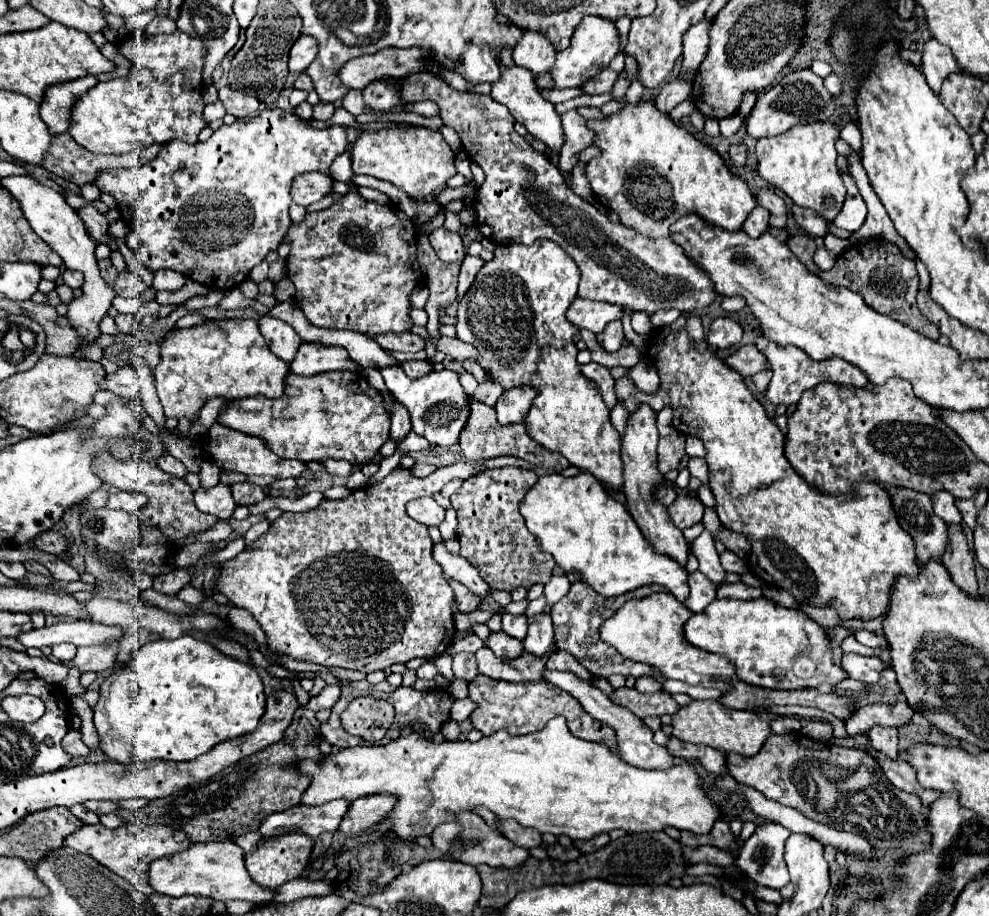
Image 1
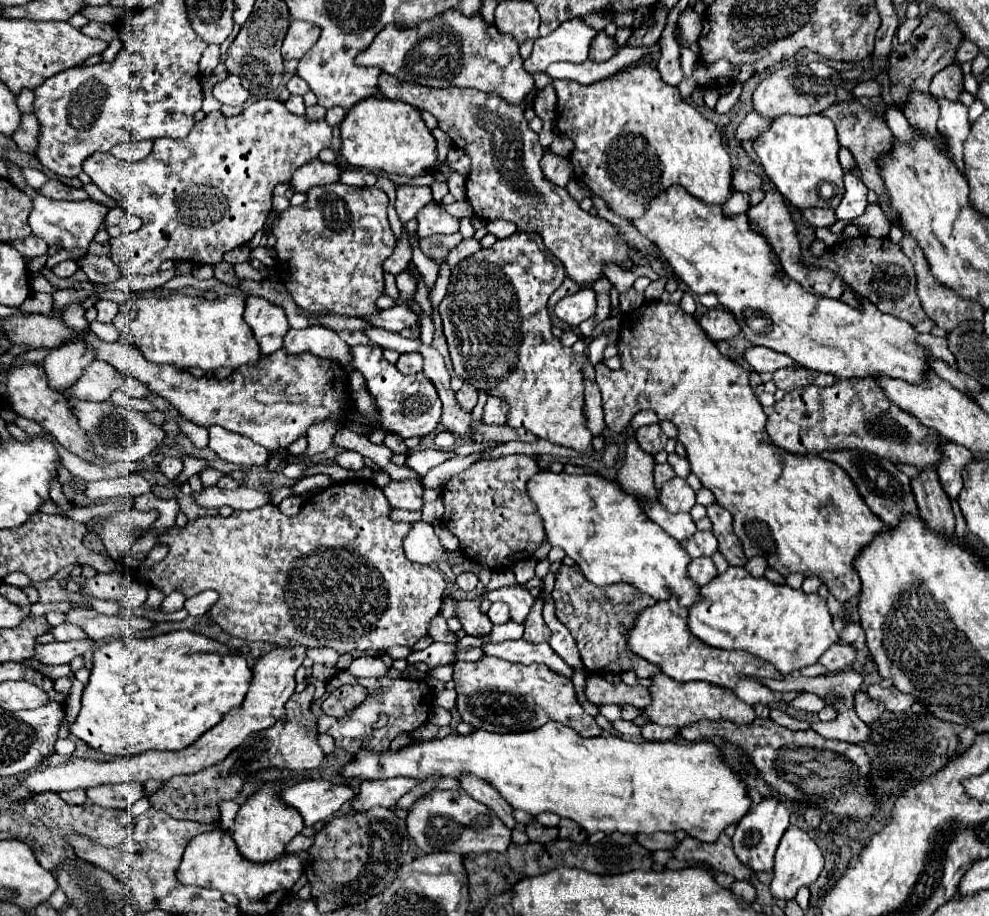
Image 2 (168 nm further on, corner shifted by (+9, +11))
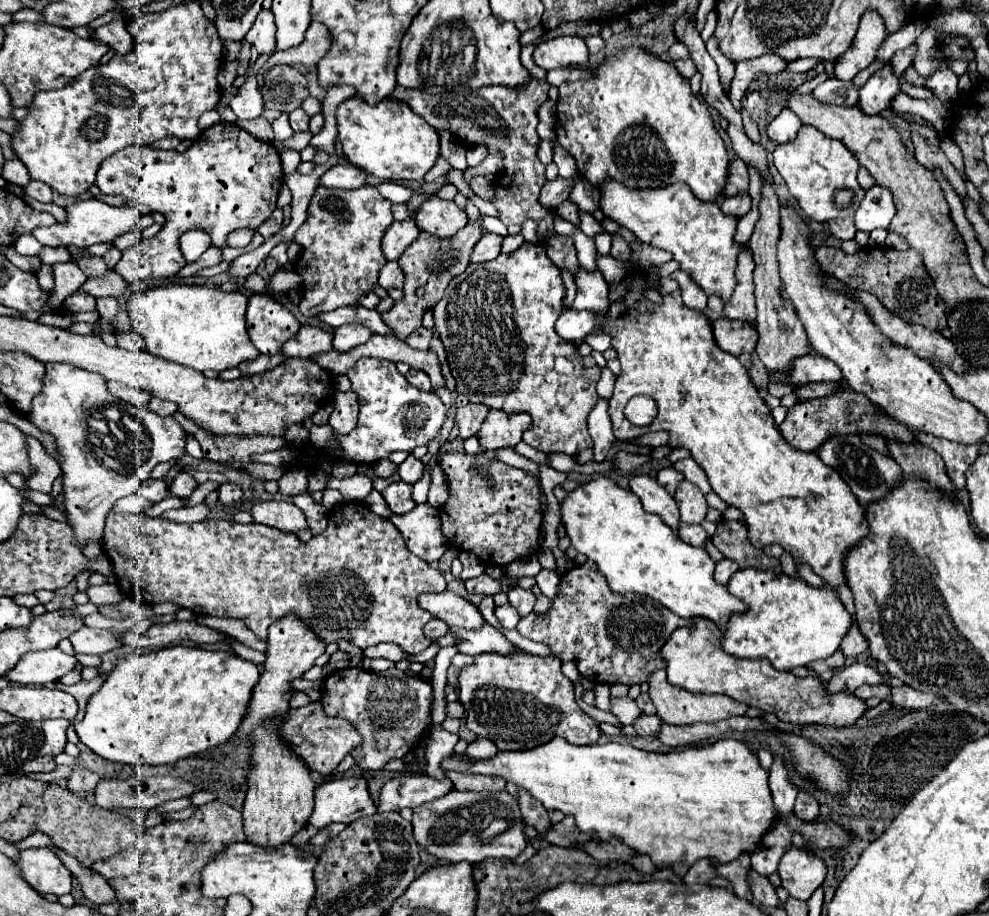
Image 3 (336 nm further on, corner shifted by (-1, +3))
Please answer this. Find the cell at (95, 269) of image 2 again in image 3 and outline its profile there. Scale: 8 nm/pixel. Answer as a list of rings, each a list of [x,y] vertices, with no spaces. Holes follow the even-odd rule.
[[[83,257],[77,261],[77,265],[87,277],[105,277],[109,273],[109,267],[103,257]]]

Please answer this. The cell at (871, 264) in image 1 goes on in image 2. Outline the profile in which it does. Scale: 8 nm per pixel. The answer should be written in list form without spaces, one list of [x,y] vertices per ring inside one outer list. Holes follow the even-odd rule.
[[[799,227],[799,241],[801,241],[801,251],[805,253],[805,261],[811,265],[825,265],[833,269],[835,273],[841,273],[861,297],[869,299],[879,311],[893,315],[897,319],[907,321],[913,325],[919,333],[929,333],[935,323],[925,315],[921,301],[917,297],[917,283],[915,283],[915,271],[911,261],[901,253],[899,243],[893,243],[887,237],[871,237],[871,235],[861,235],[857,239],[845,239],[839,245],[827,249],[821,257],[813,257],[809,247],[815,241],[815,229],[813,227]]]

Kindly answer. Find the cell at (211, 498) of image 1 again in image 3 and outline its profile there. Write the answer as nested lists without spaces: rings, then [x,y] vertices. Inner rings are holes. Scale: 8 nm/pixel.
[[[263,501],[253,505],[251,515],[255,523],[263,523],[269,527],[277,527],[287,533],[297,533],[307,527],[305,513],[287,501]]]

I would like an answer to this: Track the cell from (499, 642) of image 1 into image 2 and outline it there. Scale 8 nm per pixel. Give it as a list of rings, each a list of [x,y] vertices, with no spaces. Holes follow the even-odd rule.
[[[469,599],[455,601],[455,617],[461,621],[463,631],[467,635],[483,637],[483,635],[489,635],[493,629],[493,623],[485,613],[481,613],[477,601],[469,601]]]

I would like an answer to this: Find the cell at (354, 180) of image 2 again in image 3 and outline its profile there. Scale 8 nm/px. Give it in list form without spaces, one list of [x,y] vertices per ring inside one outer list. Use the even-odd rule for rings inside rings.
[[[379,183],[379,185],[375,185],[375,189],[385,199],[389,199],[391,203],[407,203],[415,195],[415,189],[403,187],[403,185],[397,185],[397,183]]]

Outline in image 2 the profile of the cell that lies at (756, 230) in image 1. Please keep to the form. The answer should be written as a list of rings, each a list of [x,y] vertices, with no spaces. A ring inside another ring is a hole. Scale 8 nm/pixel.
[[[733,191],[731,197],[723,203],[723,213],[725,215],[739,215],[749,209],[749,195],[741,191]]]

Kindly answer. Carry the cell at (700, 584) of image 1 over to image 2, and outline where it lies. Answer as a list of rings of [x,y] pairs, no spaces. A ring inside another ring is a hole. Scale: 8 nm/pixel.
[[[711,557],[693,559],[693,563],[689,565],[689,577],[691,577],[699,587],[705,585],[705,583],[709,583],[715,575],[717,575],[717,569],[715,569]]]

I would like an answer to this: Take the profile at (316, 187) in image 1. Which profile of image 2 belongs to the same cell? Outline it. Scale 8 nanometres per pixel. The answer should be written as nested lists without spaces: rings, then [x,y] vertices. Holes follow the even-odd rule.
[[[313,159],[297,169],[291,179],[291,189],[295,193],[307,193],[313,185],[329,185],[339,181],[341,169],[335,163],[323,163],[319,159]]]

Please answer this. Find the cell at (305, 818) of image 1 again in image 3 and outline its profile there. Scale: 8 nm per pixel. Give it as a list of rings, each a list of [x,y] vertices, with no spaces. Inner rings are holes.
[[[361,777],[325,781],[317,787],[315,813],[311,823],[317,829],[325,829],[329,823],[353,823],[359,817],[375,815],[377,807],[369,797],[367,781]]]

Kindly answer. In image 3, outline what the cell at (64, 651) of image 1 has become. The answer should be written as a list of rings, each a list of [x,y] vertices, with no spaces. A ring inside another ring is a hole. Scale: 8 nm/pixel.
[[[85,625],[79,631],[75,631],[69,637],[69,641],[73,643],[75,653],[87,653],[87,655],[103,655],[107,651],[121,647],[121,643],[115,639],[115,635],[111,631],[89,629]]]

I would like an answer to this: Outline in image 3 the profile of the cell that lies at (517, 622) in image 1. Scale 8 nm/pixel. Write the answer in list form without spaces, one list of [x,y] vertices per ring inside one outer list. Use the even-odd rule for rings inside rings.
[[[505,603],[505,605],[501,605],[501,607],[495,607],[495,615],[497,615],[501,627],[505,627],[505,629],[515,629],[517,623],[519,623],[519,619],[521,619],[521,617],[517,615],[515,607],[509,605],[509,603]]]

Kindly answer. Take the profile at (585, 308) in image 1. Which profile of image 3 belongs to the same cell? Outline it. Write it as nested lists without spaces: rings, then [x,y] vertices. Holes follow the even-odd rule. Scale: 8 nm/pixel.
[[[563,311],[557,319],[555,331],[567,341],[581,341],[595,327],[595,313],[591,311]]]

